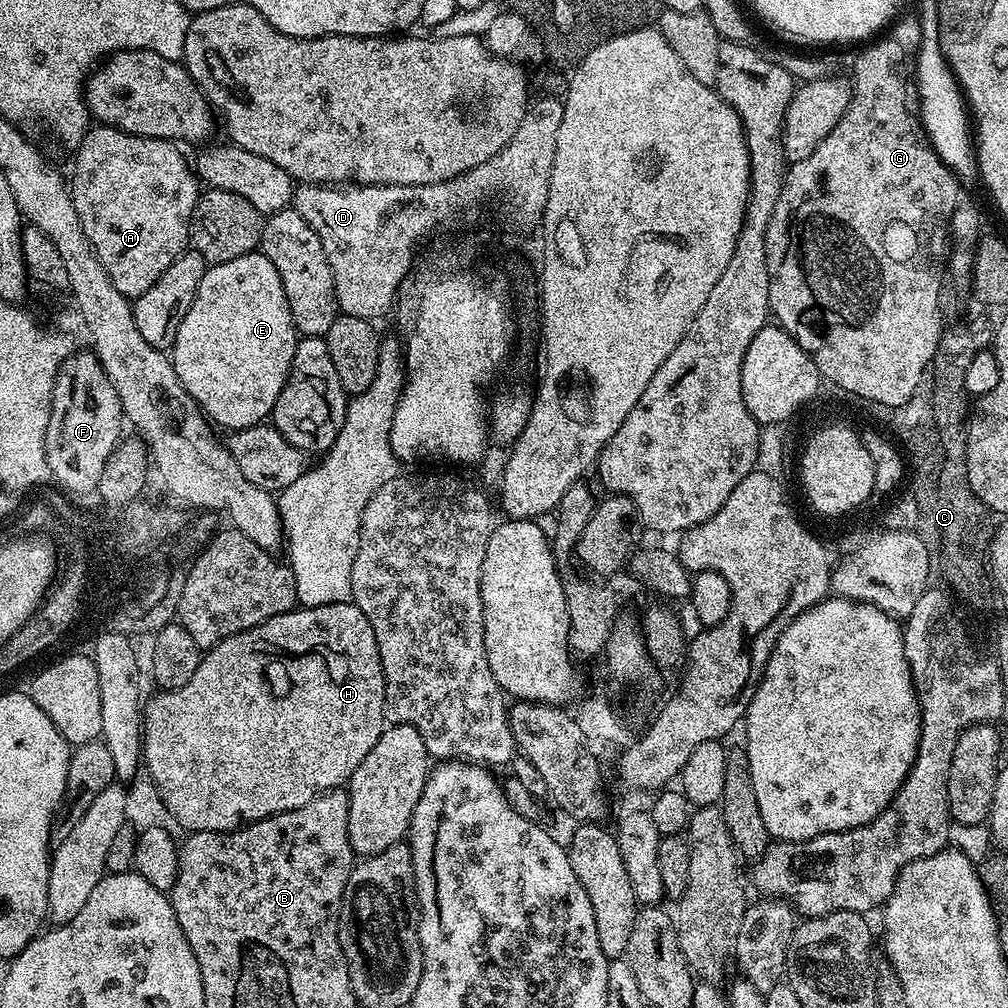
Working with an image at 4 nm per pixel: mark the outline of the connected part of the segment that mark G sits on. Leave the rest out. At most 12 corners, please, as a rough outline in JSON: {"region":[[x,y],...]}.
{"region":[[900,40],[789,165],[768,306],[832,388],[908,399],[962,184]]}

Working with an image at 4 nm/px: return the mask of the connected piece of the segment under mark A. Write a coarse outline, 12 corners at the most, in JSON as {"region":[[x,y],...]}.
{"region":[[92,126],[74,210],[129,298],[190,244],[202,188],[170,140]]}

